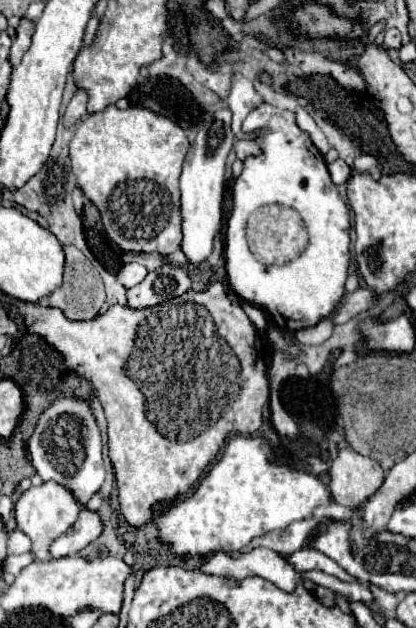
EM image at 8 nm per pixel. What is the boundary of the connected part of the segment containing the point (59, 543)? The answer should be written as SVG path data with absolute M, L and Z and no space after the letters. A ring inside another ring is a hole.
M83 510L77 524L69 532L65 532L65 536L59 536L57 540L53 540L53 544L49 546L51 558L55 560L55 558L79 554L87 544L99 538L101 530L103 530L103 524L99 514Z

